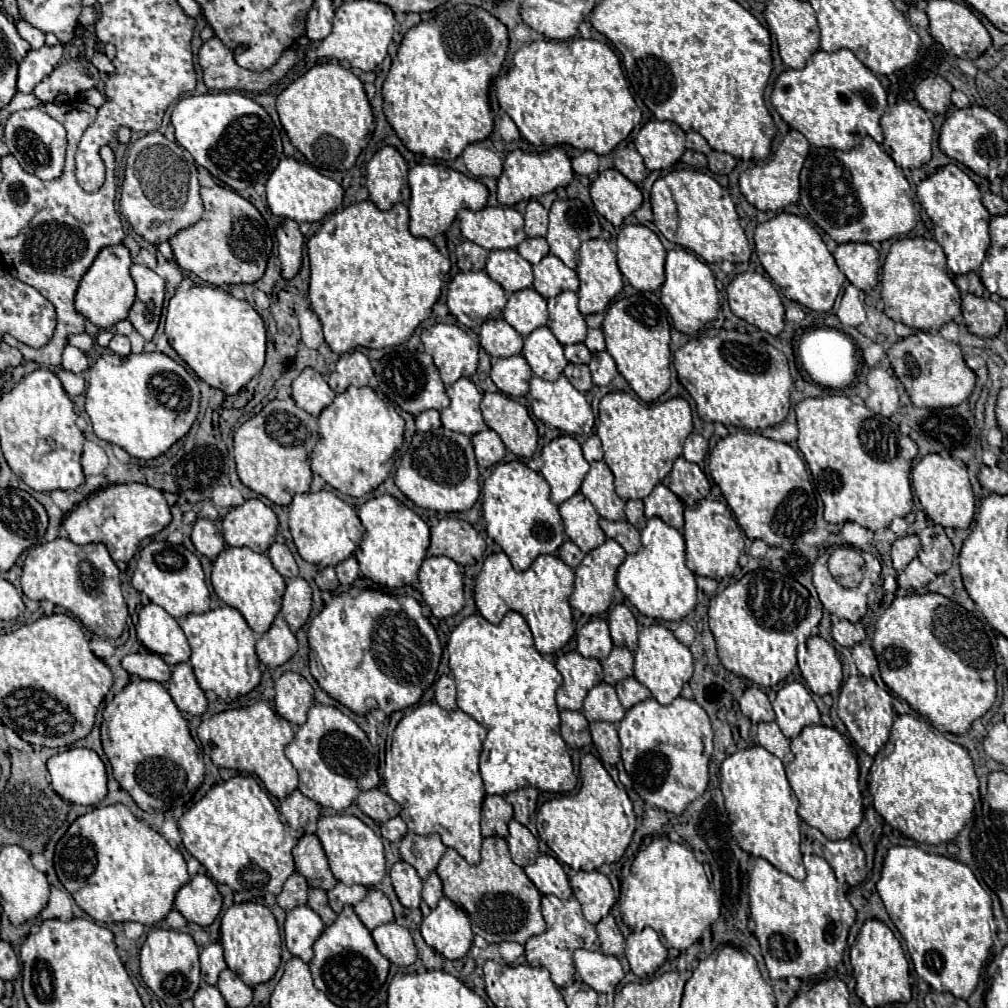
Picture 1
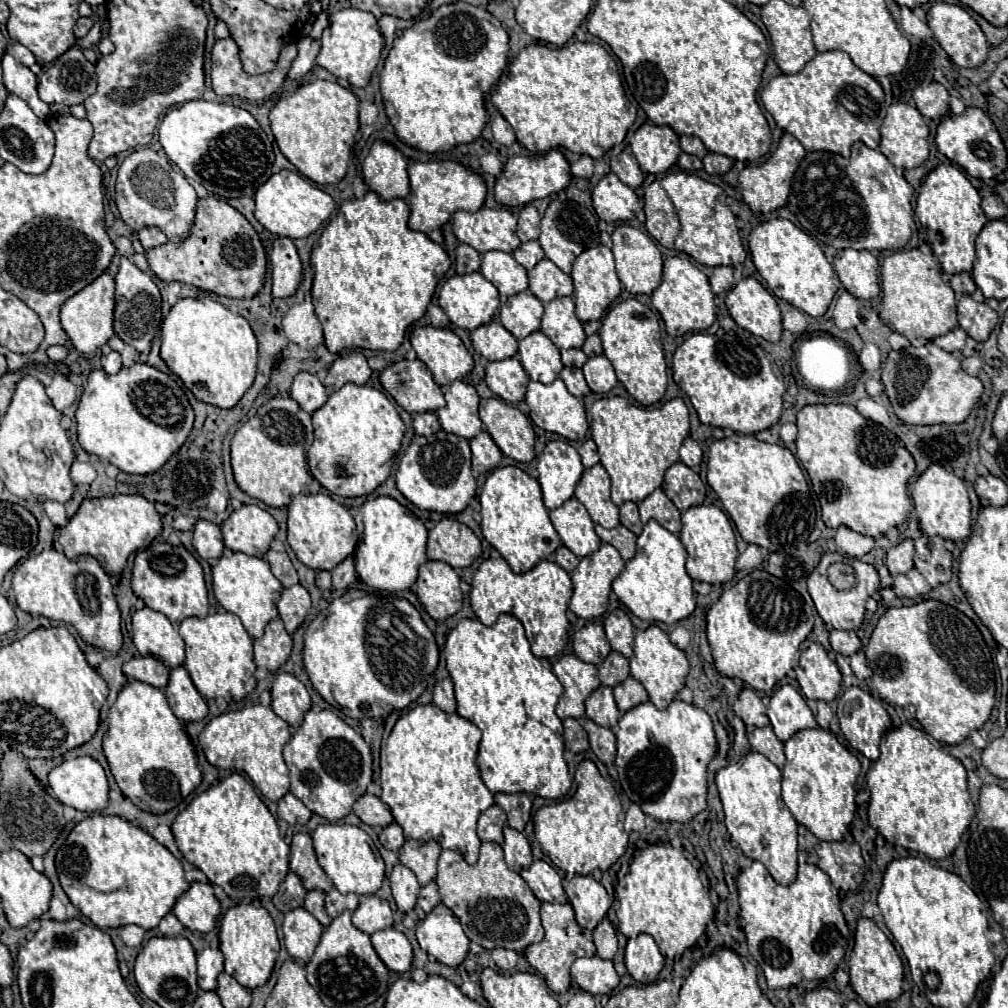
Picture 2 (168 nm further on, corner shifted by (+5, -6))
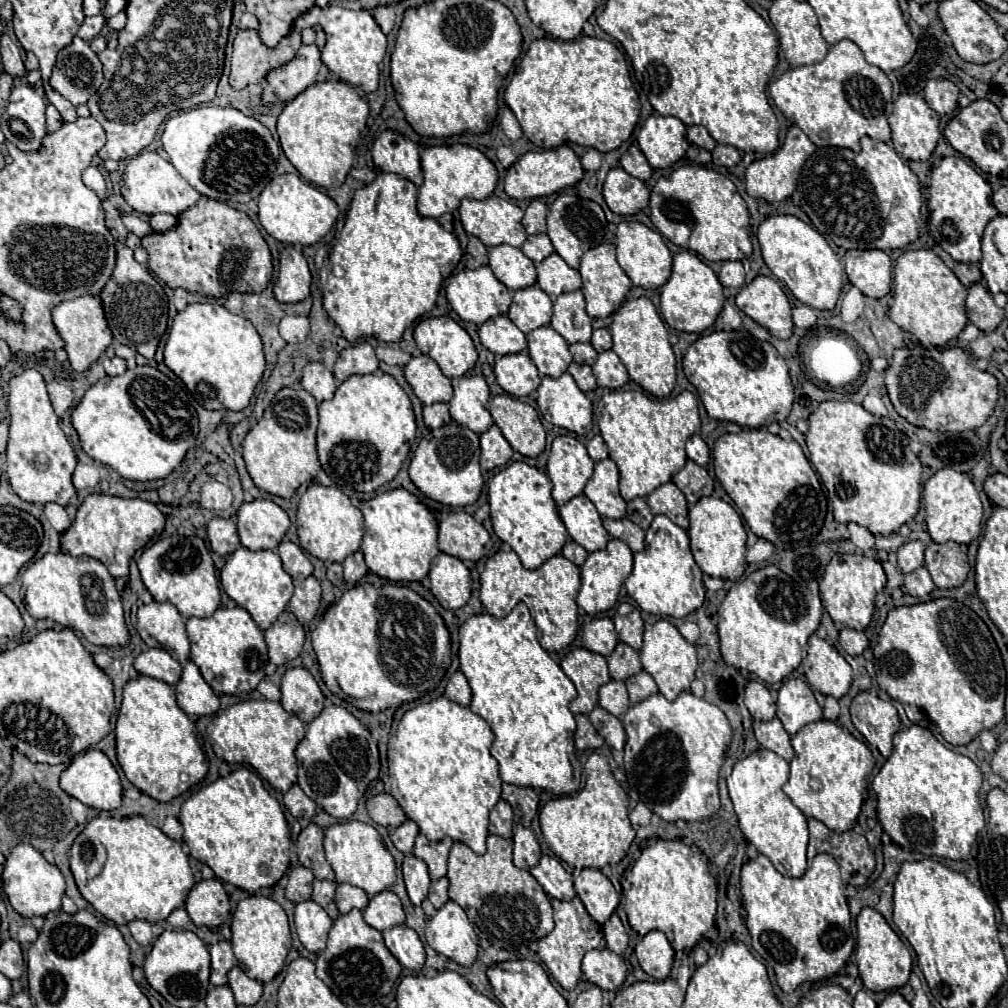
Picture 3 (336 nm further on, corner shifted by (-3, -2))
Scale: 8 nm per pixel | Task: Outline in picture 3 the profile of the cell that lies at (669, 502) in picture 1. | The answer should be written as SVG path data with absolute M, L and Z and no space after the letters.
M663 483L657 487L649 497L647 503L651 507L653 515L667 515L673 523L679 527L687 529L689 527L689 517L687 517L687 501L685 495L677 489L675 483Z

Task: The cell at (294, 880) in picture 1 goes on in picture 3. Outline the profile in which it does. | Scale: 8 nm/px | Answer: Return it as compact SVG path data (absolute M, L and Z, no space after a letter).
M295 867L287 875L285 883L285 897L293 903L307 901L311 899L311 889L313 889L313 873L307 867Z

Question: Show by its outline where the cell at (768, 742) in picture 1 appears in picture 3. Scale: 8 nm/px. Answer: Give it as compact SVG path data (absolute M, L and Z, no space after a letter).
M777 717L767 723L755 723L753 731L755 731L755 737L763 749L775 751L785 761L791 761L795 757L795 751L789 741L789 733L783 729L783 725Z

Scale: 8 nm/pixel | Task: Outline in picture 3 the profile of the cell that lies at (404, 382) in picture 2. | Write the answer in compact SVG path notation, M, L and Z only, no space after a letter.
M427 355L413 357L405 365L405 377L423 405L433 405L439 401L447 403L453 397L451 381L441 373L439 365Z

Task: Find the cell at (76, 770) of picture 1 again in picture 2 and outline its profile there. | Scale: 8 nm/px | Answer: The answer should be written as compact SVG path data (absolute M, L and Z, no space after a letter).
M75 757L49 773L49 787L55 797L77 811L95 813L107 807L107 777L93 757Z

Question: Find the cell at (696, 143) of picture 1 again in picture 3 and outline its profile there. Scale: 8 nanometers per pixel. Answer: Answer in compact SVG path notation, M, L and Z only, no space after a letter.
M701 125L687 127L687 139L689 139L689 143L699 145L699 147L703 147L707 151L713 151L713 147L717 145L715 139L709 135L709 131L705 127L701 127Z

